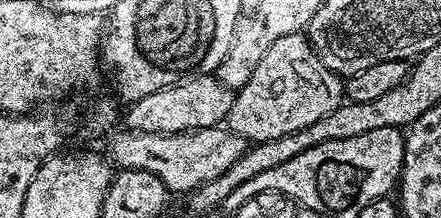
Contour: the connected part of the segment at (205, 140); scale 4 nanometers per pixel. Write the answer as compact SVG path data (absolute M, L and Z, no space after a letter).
M221 124L185 130L182 134L124 133L112 135L114 138L109 146L108 157L122 170L151 172L151 176L163 180L166 191L178 190L182 196L215 180L215 176L223 176L223 172L227 172L227 168L231 168L231 164L235 164L235 160L239 160L239 156L243 156L247 149L245 139L232 134Z

